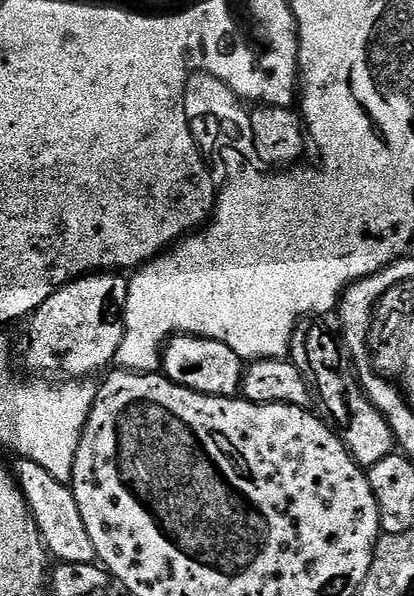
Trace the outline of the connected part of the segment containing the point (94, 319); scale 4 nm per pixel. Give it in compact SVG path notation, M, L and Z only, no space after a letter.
M95 272L84 274L66 282L40 308L25 319L26 331L22 334L22 362L34 376L57 376L62 380L78 380L83 376L94 376L97 370L105 371L109 362L118 356L120 340L126 331L126 301L129 281L118 272Z

